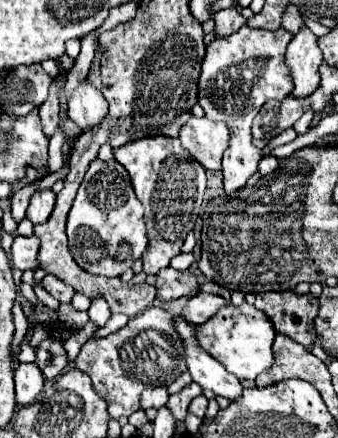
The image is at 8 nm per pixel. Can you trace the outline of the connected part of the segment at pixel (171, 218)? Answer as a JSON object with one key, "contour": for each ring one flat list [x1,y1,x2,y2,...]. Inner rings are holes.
{"contour":[[144,137,124,147,114,149,116,161,130,173,136,197,144,205,144,221,148,229,148,249,142,255,144,271,156,275,168,267,172,257,182,251,188,231,194,229,202,209,202,195,206,189,206,169,194,161,178,139]]}

